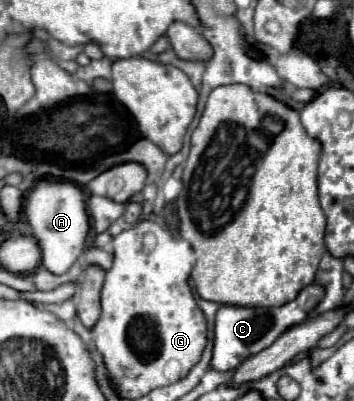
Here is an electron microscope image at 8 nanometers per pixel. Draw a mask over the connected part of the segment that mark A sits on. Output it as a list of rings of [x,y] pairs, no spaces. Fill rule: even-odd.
[[[41,179],[25,199],[23,217],[33,227],[33,235],[41,247],[41,267],[53,275],[63,275],[77,261],[85,249],[89,233],[89,217],[85,211],[83,193],[75,183],[67,181],[49,181]]]

